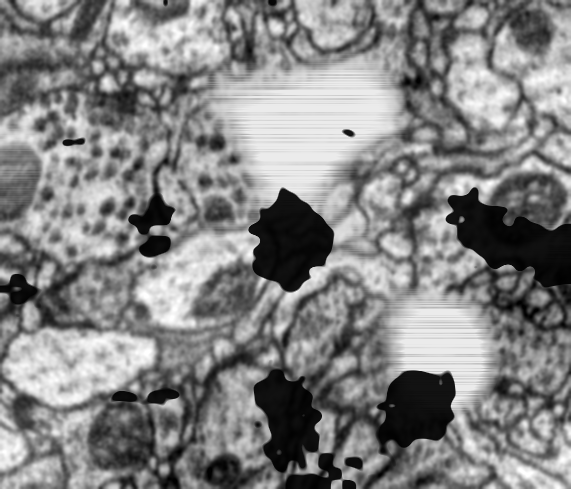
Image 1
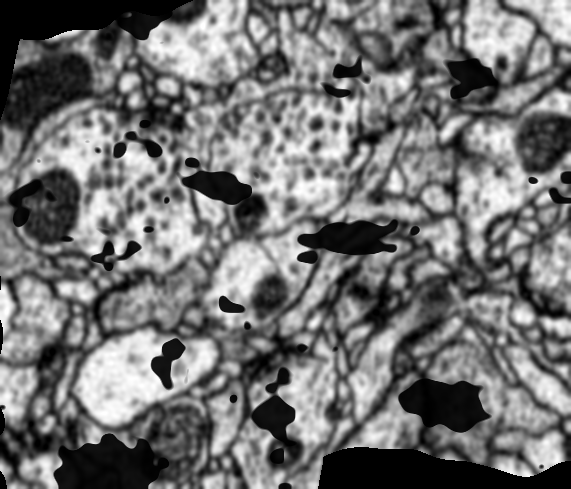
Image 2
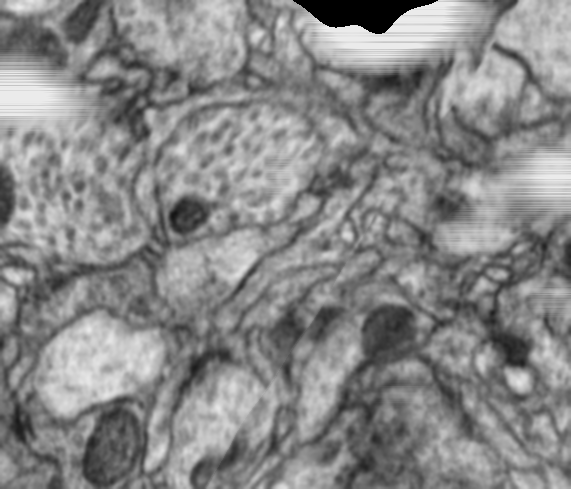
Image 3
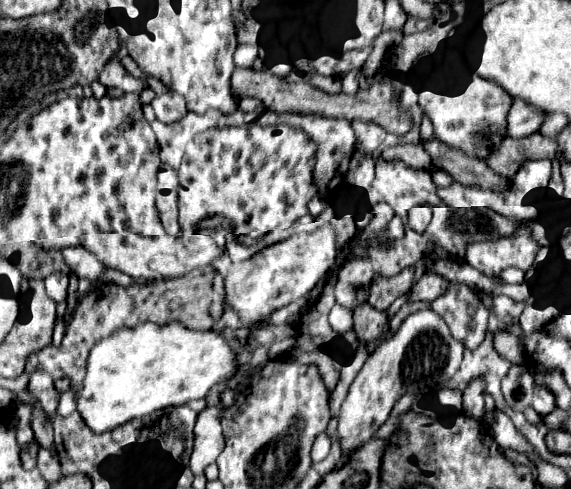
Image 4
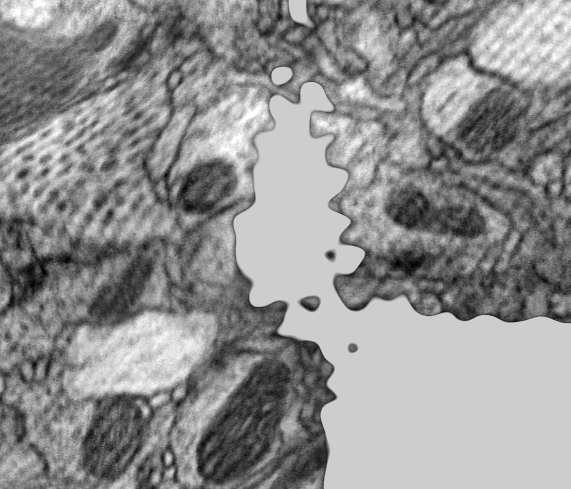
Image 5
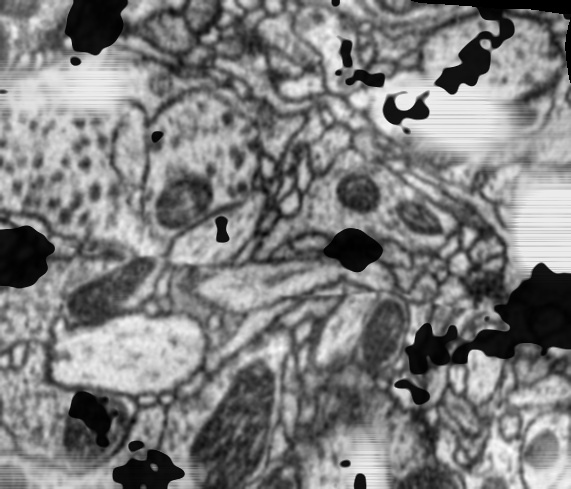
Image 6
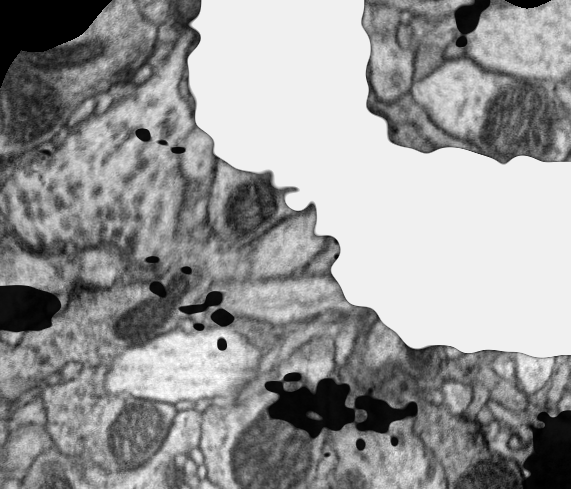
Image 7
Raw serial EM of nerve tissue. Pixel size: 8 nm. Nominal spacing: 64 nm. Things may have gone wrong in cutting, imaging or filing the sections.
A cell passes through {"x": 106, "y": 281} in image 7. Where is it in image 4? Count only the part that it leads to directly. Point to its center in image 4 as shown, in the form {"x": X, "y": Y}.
{"x": 84, "y": 263}

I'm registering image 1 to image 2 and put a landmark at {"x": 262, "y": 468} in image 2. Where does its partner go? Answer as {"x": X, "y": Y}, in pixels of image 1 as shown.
{"x": 203, "y": 485}

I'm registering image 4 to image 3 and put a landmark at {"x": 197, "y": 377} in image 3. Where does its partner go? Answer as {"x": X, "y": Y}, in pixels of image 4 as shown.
{"x": 253, "y": 380}

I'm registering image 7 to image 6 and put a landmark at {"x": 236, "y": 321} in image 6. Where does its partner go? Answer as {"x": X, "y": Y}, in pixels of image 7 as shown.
{"x": 276, "y": 335}

